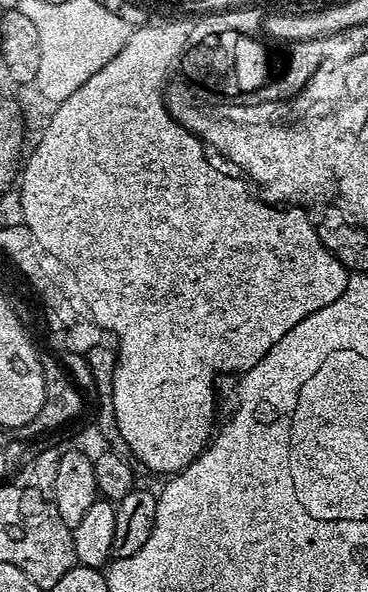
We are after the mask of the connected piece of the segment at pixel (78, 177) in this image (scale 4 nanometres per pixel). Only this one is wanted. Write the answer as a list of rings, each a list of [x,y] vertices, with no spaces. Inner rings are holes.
[[[159,20],[156,26],[143,26],[132,29],[131,37],[127,39],[125,48],[121,48],[121,52],[117,52],[117,56],[113,56],[113,60],[109,60],[109,64],[105,64],[105,68],[101,68],[93,76],[89,76],[89,80],[85,80],[85,84],[81,84],[81,88],[77,88],[77,92],[73,92],[73,96],[66,98],[64,102],[58,103],[54,107],[55,110],[46,119],[47,125],[42,127],[42,132],[45,134],[43,138],[43,146],[37,148],[35,155],[29,158],[29,162],[22,167],[21,177],[17,182],[17,190],[19,188],[19,206],[23,209],[22,225],[27,226],[29,232],[33,232],[37,238],[37,244],[40,248],[45,248],[47,251],[52,251],[53,256],[64,258],[71,266],[75,266],[75,274],[77,280],[83,285],[83,291],[89,292],[89,301],[91,301],[91,310],[99,317],[99,321],[105,323],[109,328],[107,334],[115,336],[119,341],[119,350],[117,346],[117,357],[113,362],[111,372],[111,396],[113,400],[113,412],[116,413],[117,425],[121,428],[121,435],[125,436],[125,441],[129,446],[131,458],[134,459],[140,467],[144,466],[147,470],[152,470],[155,474],[163,474],[162,476],[174,476],[191,463],[191,458],[195,458],[195,450],[200,450],[203,446],[203,438],[207,438],[207,425],[211,423],[211,374],[215,374],[215,370],[239,370],[240,368],[249,368],[251,362],[256,362],[259,359],[259,354],[267,351],[267,346],[271,346],[281,340],[281,336],[285,336],[285,332],[289,332],[289,328],[293,328],[293,324],[301,324],[301,320],[305,320],[305,316],[309,316],[313,312],[317,312],[321,308],[325,308],[325,304],[333,304],[333,300],[337,300],[337,296],[341,296],[347,291],[347,279],[349,271],[346,266],[341,264],[341,260],[337,260],[337,256],[333,256],[333,252],[329,252],[329,248],[325,248],[325,244],[321,244],[319,232],[316,223],[311,223],[311,218],[306,214],[306,209],[300,208],[298,205],[291,204],[284,208],[279,204],[270,202],[262,202],[260,199],[251,197],[248,190],[248,183],[242,177],[236,176],[234,173],[226,174],[223,170],[218,170],[209,159],[206,158],[205,147],[195,135],[190,134],[186,128],[181,127],[170,117],[165,106],[161,101],[161,90],[157,86],[157,75],[162,74],[165,78],[168,77],[169,67],[174,58],[180,57],[189,46],[189,30],[183,26],[174,26],[169,20]]]

